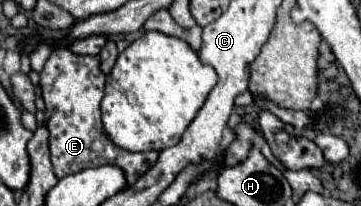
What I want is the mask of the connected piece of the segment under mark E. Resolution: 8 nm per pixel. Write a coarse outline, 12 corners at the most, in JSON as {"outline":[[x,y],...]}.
{"outline":[[56,48],[40,72],[58,178],[116,164],[134,184],[158,158],[112,144],[98,56]]}

